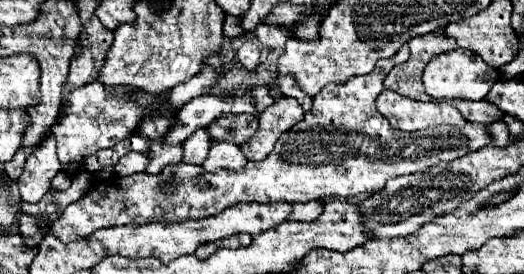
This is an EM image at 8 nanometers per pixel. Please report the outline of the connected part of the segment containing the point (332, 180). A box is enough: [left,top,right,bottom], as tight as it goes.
[51,44,489,242]

